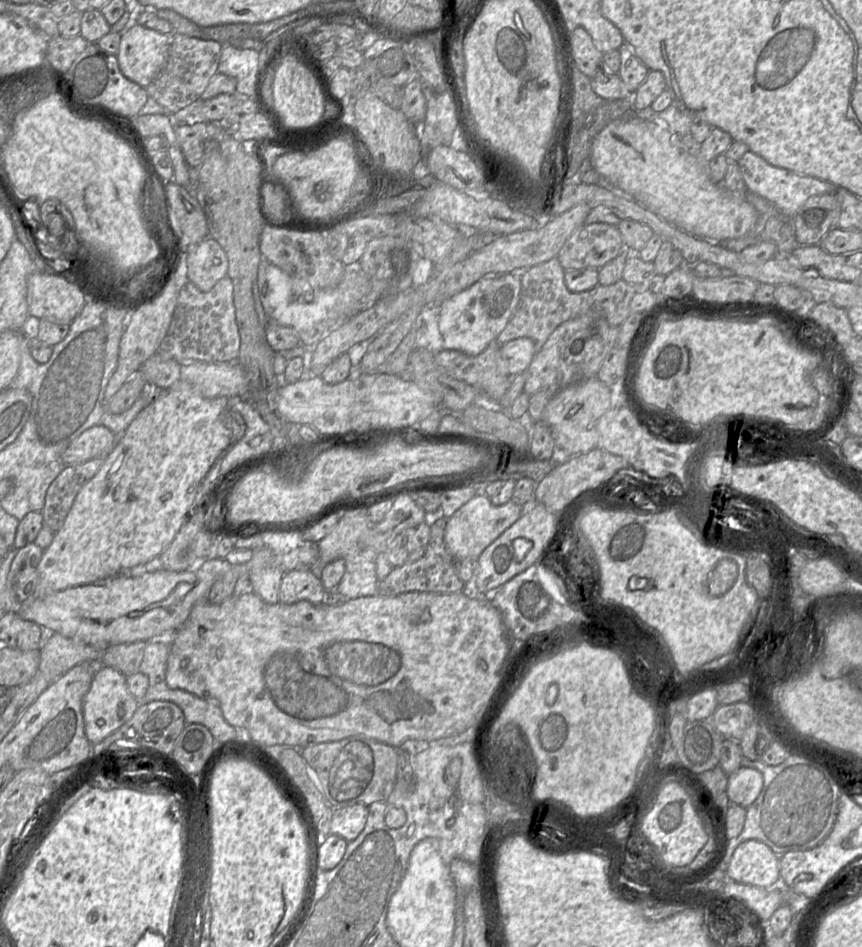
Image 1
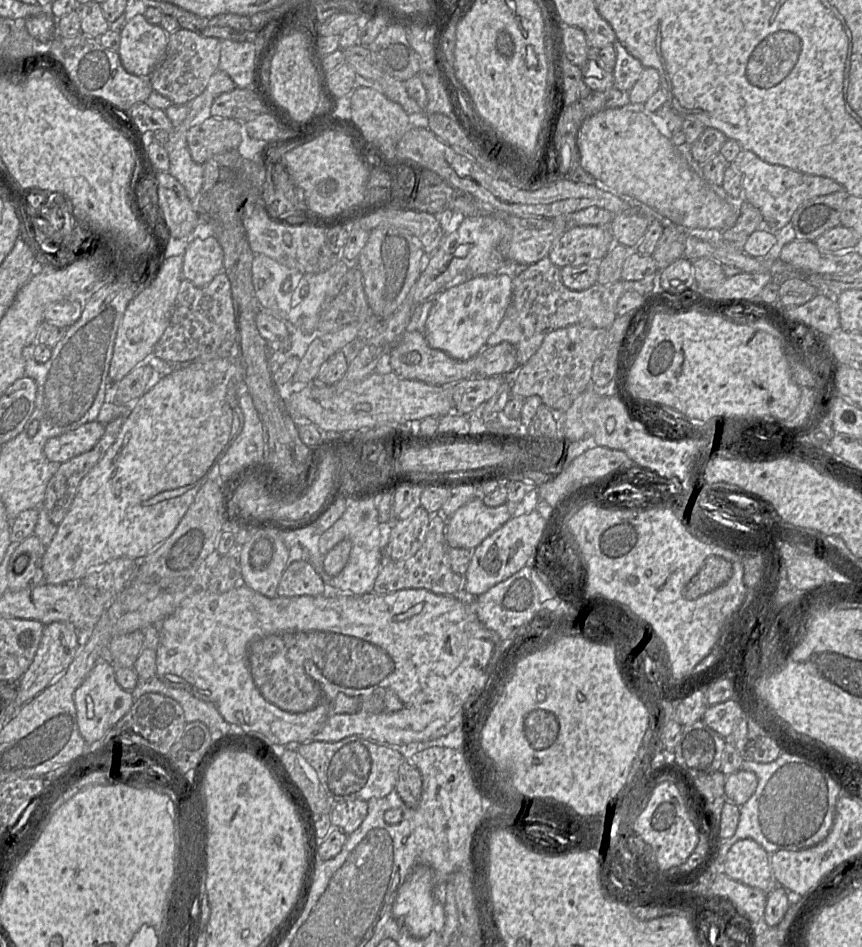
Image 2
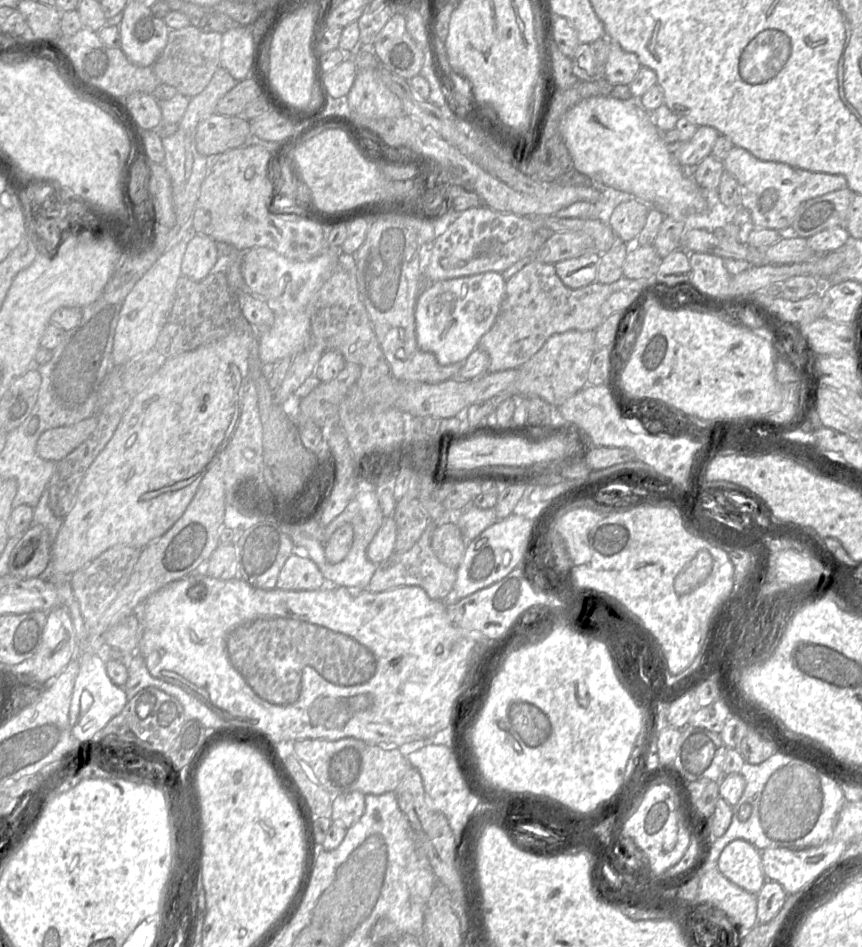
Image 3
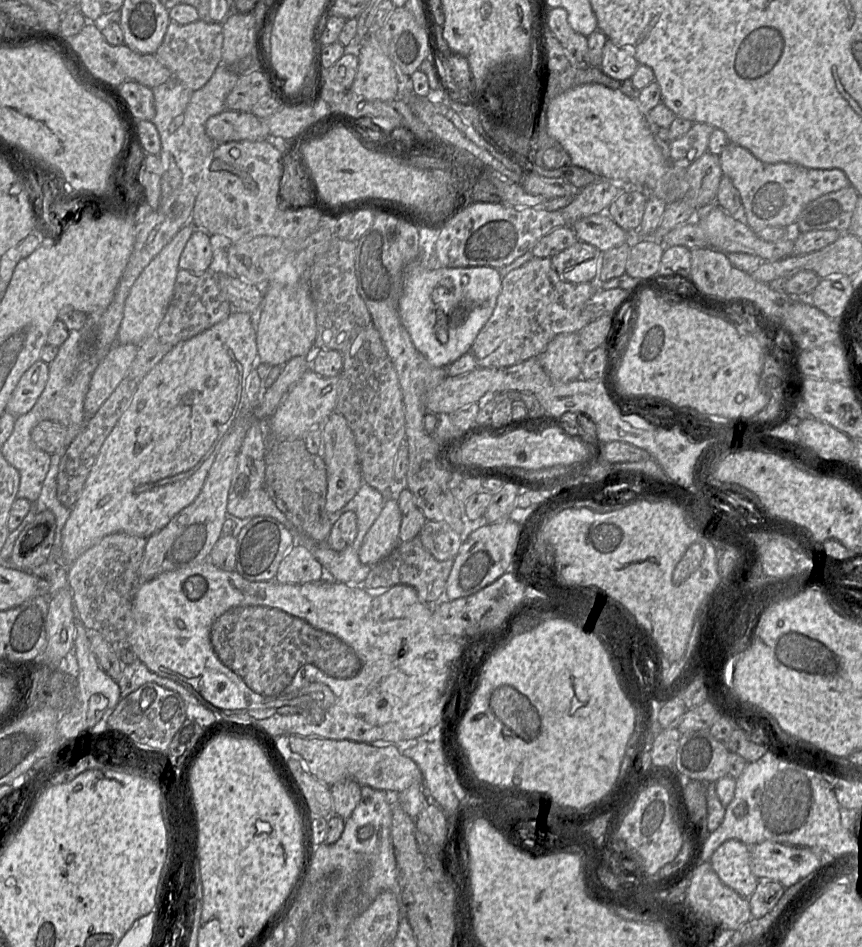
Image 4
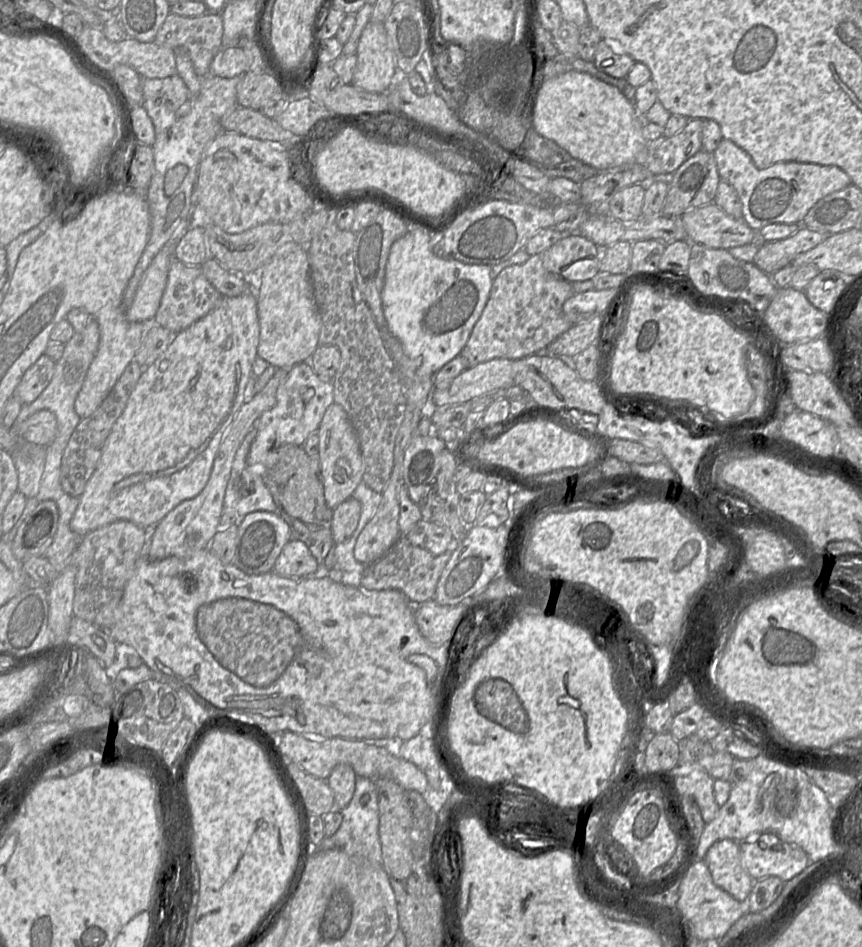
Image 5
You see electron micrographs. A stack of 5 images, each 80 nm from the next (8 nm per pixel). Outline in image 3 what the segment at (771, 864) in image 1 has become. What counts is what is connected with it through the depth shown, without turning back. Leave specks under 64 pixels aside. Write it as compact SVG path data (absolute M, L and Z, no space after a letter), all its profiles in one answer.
M741 839L723 849L717 868L730 882L753 895L757 895L766 882L760 852Z

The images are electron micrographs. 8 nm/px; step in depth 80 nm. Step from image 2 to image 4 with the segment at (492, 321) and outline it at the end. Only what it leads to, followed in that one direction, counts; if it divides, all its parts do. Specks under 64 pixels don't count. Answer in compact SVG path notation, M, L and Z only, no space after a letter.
M413 260L405 267L403 292L399 300L401 322L415 349L434 367L448 367L471 347L491 317L501 292L502 277L492 267L428 269L420 260Z

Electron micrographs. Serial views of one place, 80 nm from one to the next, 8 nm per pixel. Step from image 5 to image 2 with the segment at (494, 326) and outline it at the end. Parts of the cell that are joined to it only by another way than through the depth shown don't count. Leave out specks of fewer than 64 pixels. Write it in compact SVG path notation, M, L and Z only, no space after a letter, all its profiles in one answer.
M546 257L513 277L511 303L499 327L488 338L487 345L511 343L517 350L518 366L524 365L551 331L574 324L609 329L618 317L617 303L625 292L622 279L611 284L596 283L582 291L570 290L561 280L560 268Z

